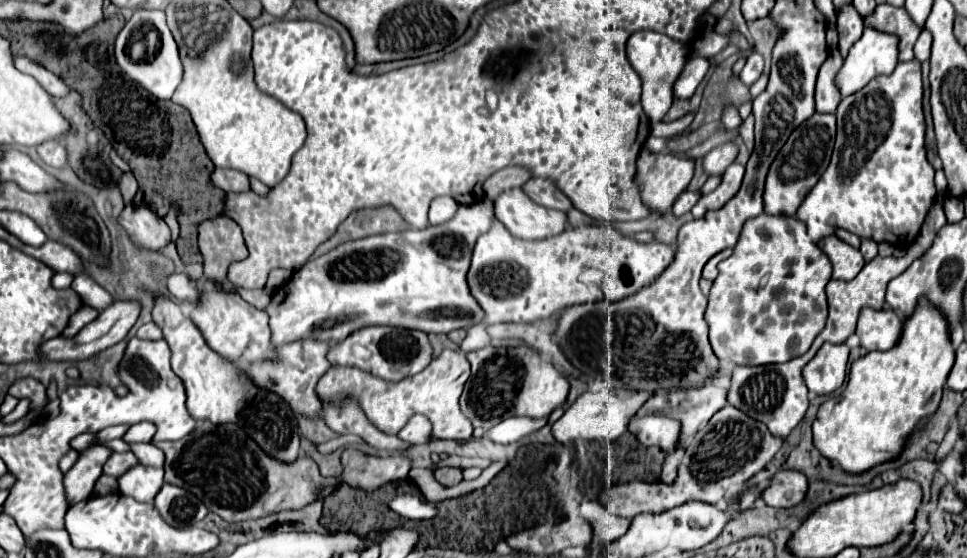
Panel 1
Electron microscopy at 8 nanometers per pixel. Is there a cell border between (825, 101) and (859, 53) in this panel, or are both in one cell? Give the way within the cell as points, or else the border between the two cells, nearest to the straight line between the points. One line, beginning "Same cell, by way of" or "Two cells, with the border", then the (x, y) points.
Two cells, with the border (841, 98), (838, 88), (835, 86), (834, 79), (835, 76), (838, 74), (838, 71), (840, 71), (842, 65), (844, 64), (844, 58)

